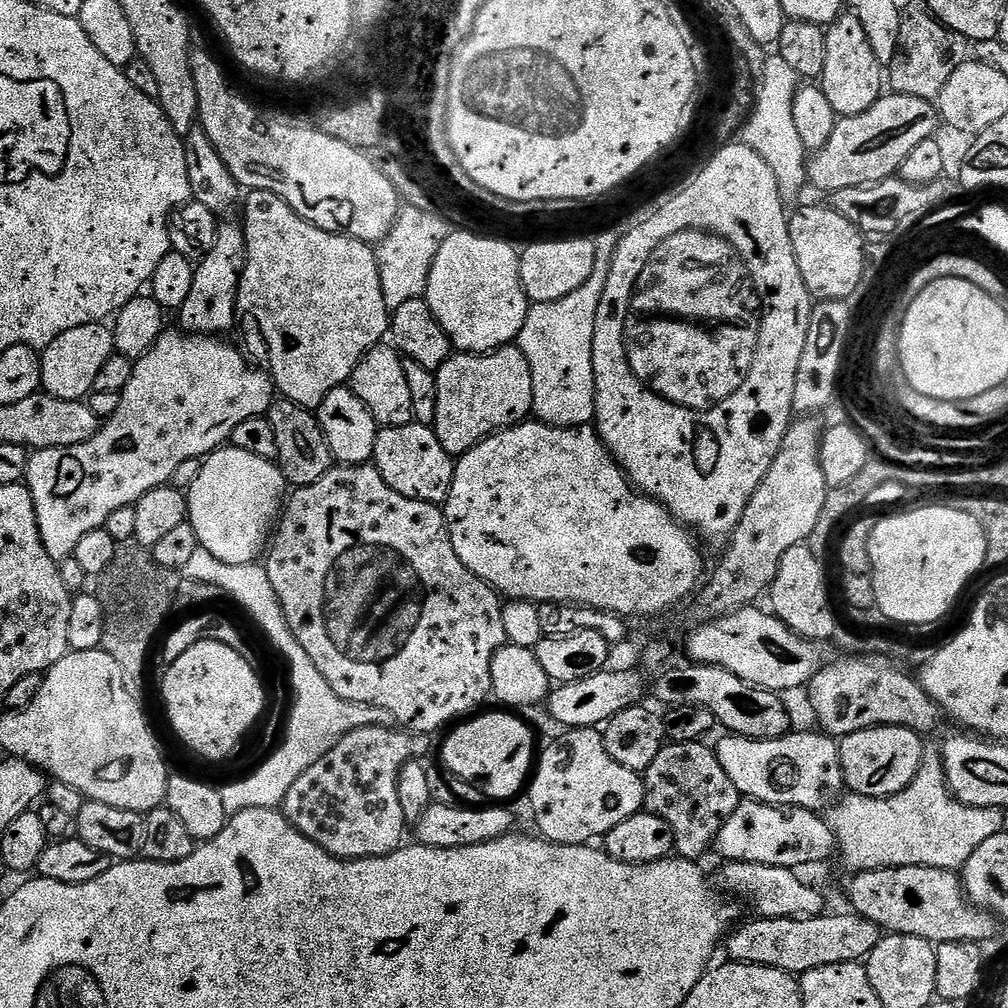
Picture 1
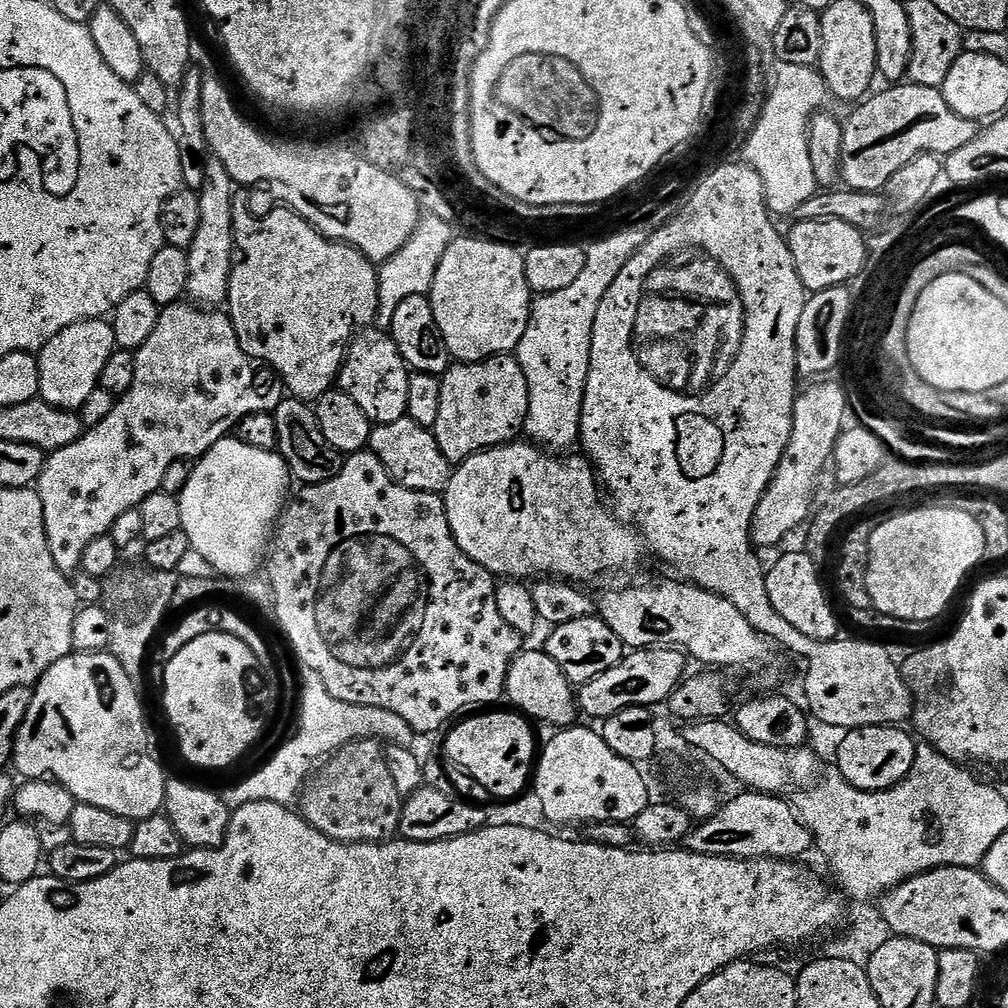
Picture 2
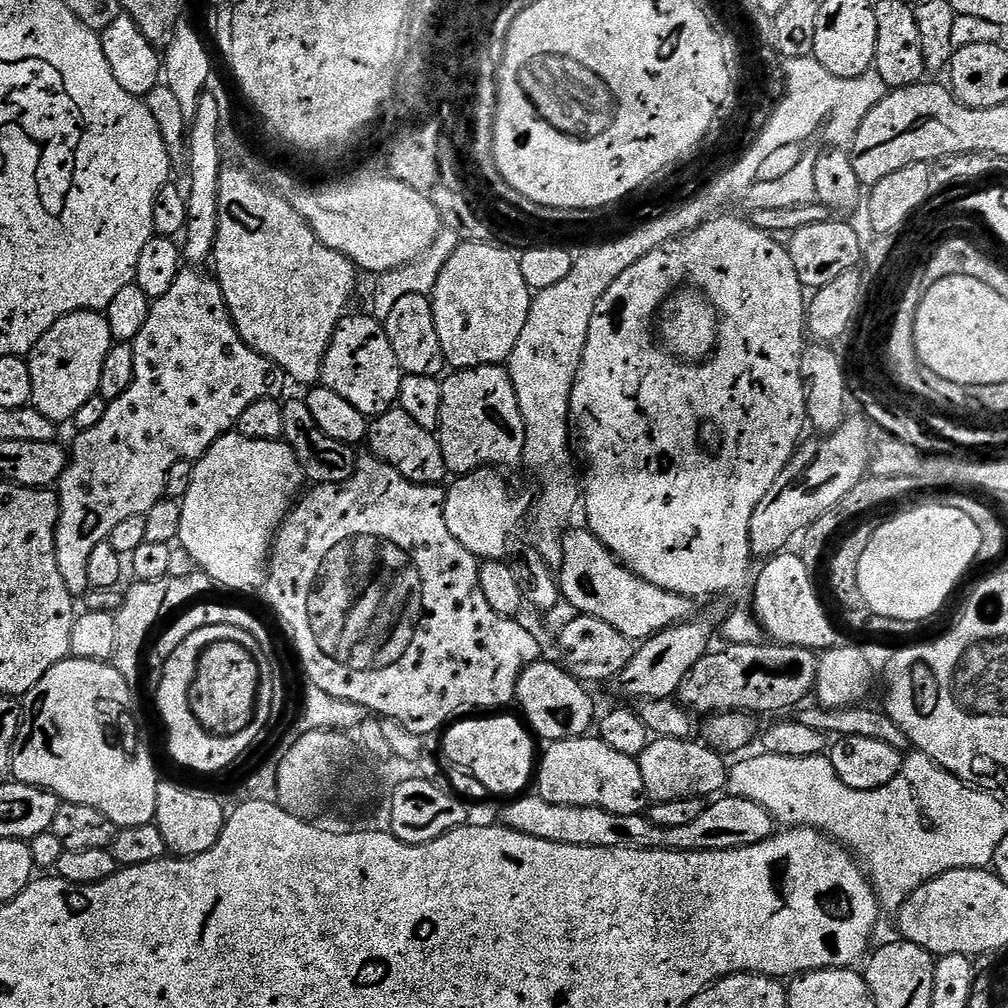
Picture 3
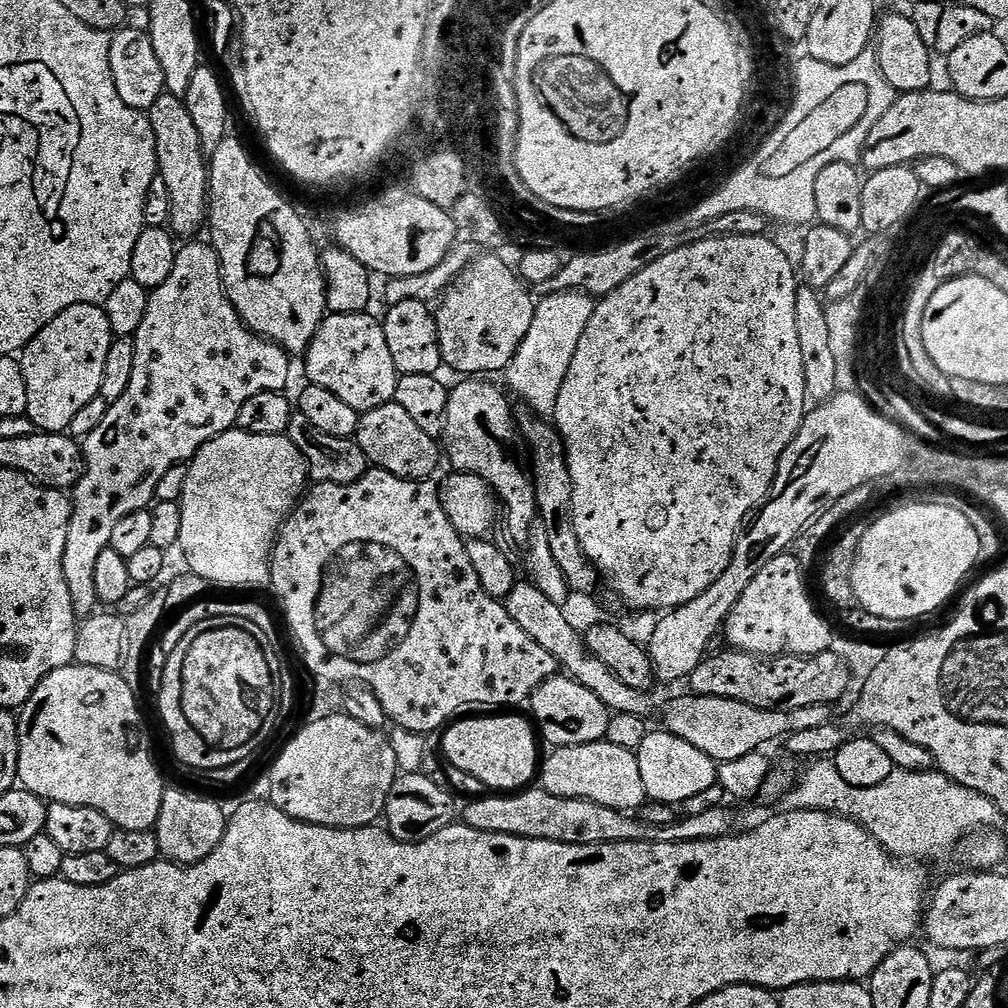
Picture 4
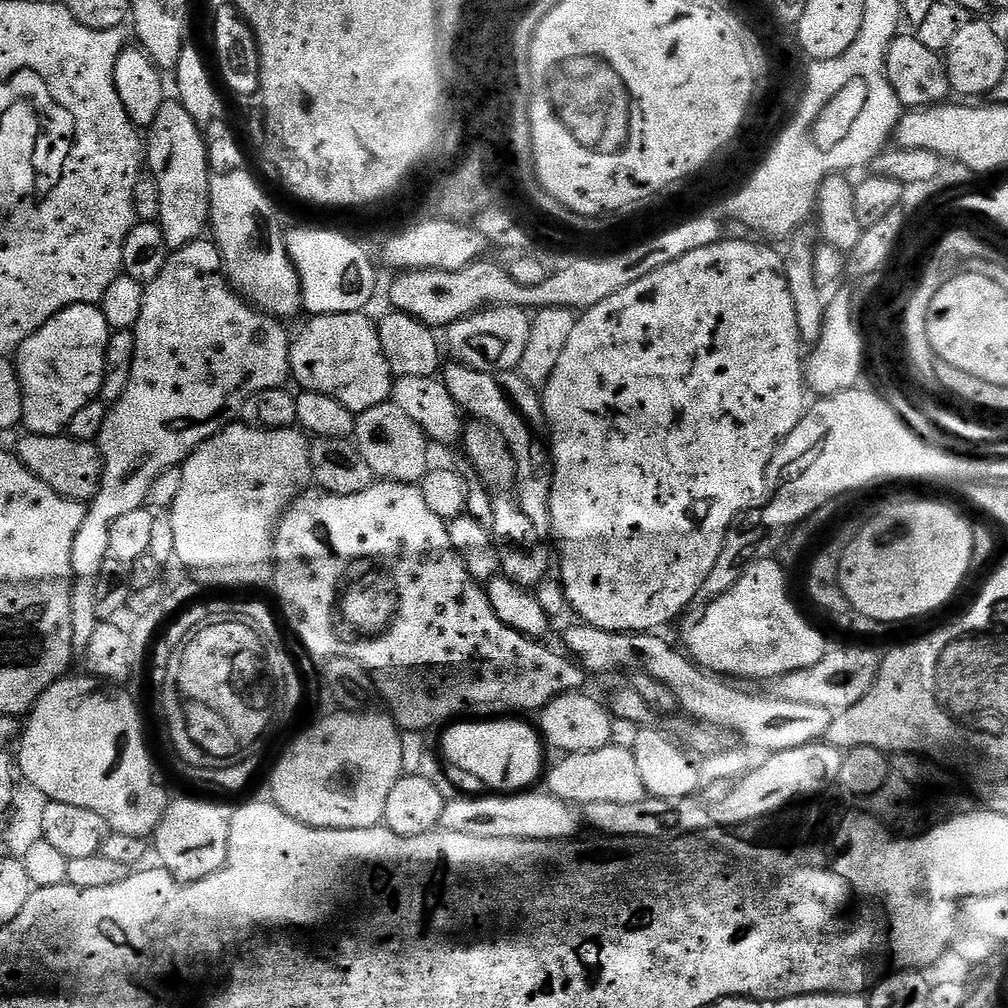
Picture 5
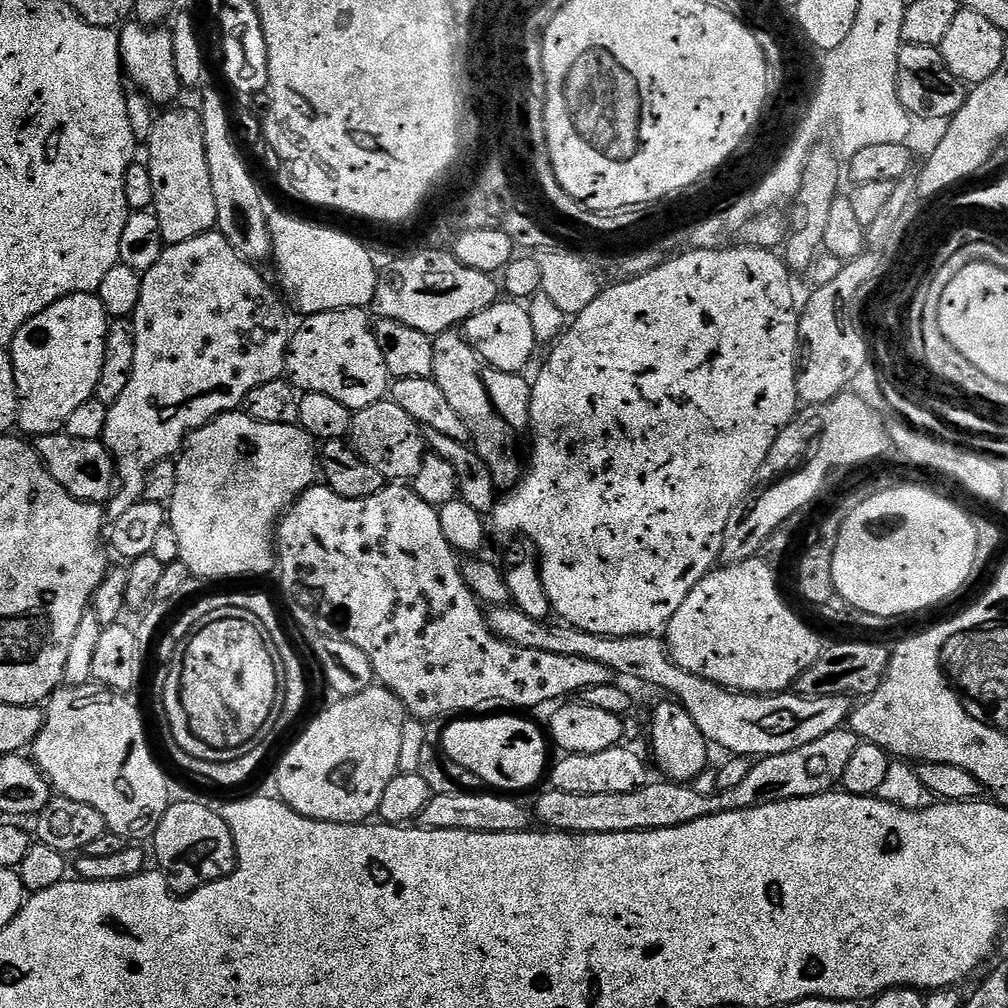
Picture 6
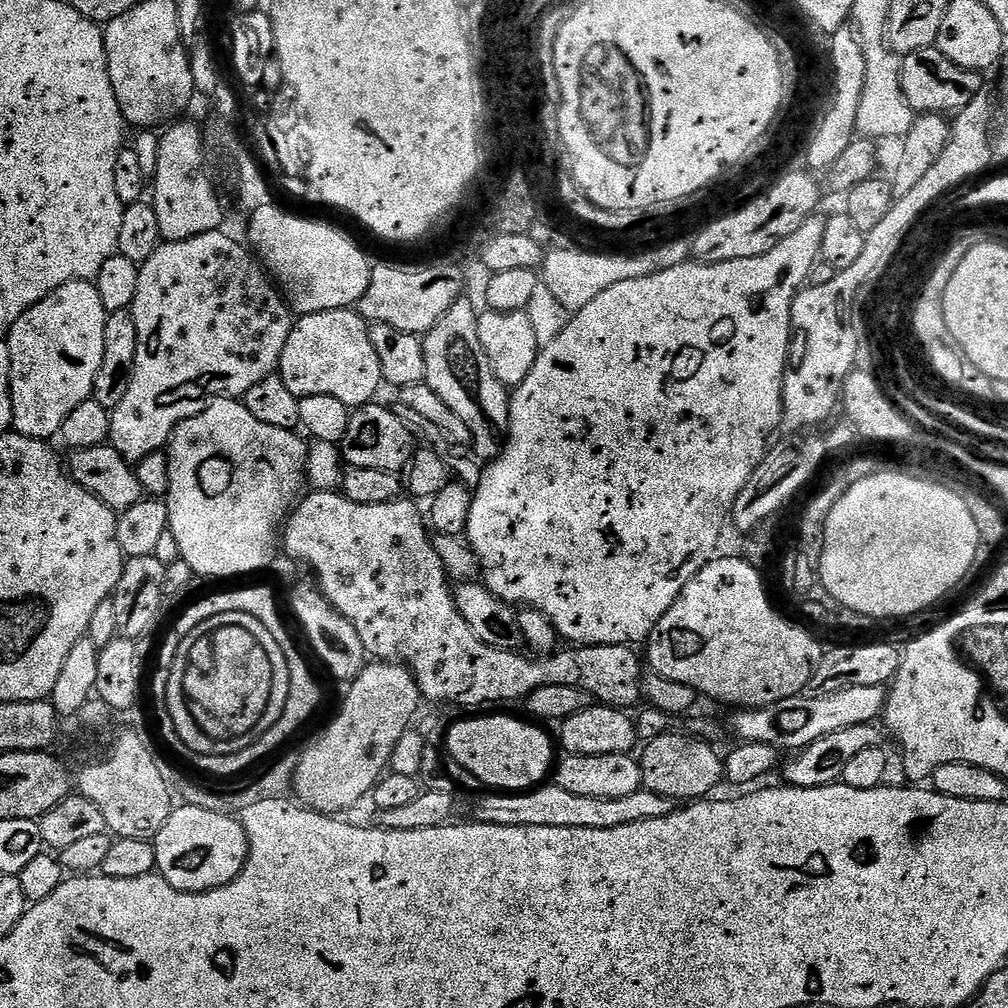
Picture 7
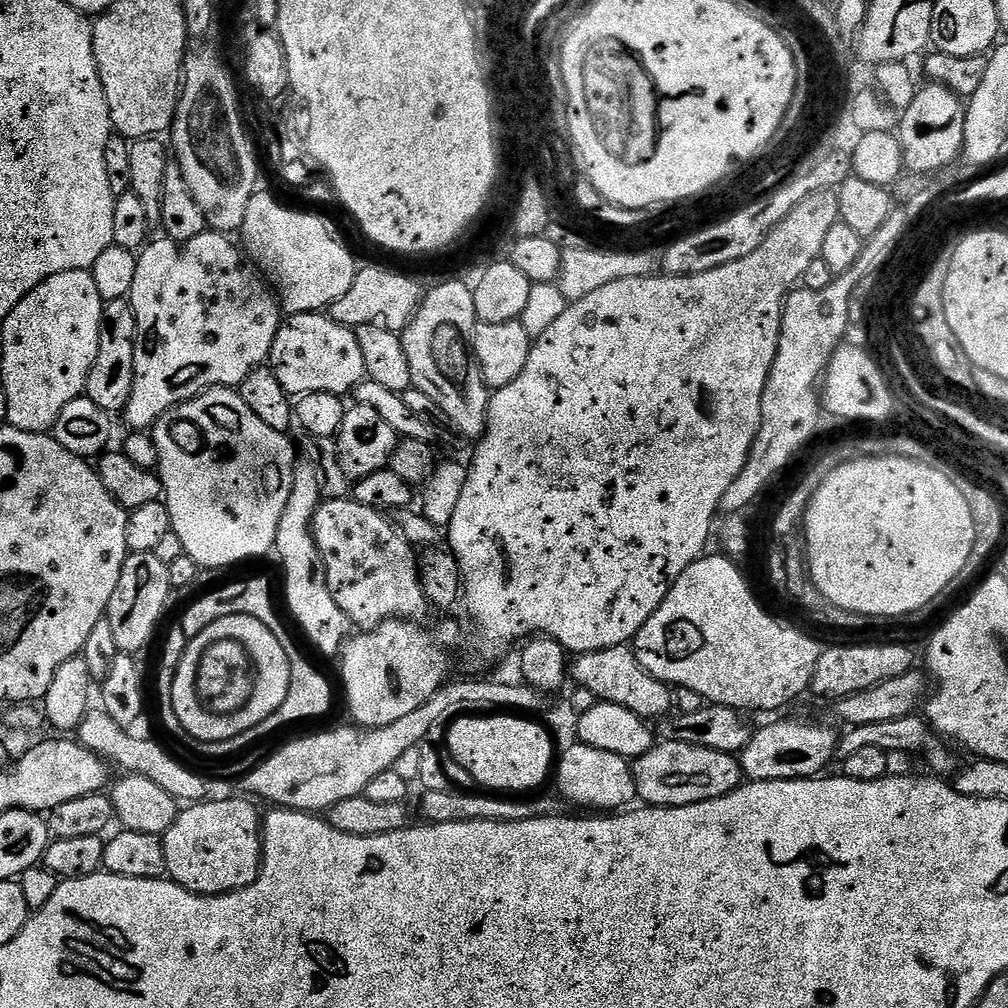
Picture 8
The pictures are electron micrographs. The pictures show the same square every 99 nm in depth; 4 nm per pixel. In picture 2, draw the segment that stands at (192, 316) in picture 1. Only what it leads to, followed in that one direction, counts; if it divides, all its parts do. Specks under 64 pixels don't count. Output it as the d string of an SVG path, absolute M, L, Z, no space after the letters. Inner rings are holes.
M209 155L206 162L206 174L202 178L200 193L200 220L198 234L194 234L194 242L186 249L188 261L187 299L197 306L224 306L228 303L230 290L230 274L232 265L237 259L236 235L234 234L233 200L238 196L238 185L232 179L230 170L222 166L216 156Z

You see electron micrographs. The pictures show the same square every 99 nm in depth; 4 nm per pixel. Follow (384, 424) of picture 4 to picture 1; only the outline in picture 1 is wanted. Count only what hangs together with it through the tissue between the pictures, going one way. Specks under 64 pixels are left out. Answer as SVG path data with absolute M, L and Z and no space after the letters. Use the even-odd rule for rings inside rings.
M413 422L397 428L380 428L376 433L372 460L390 490L398 490L398 494L418 502L441 506L447 502L456 465L453 453L442 450L435 427Z

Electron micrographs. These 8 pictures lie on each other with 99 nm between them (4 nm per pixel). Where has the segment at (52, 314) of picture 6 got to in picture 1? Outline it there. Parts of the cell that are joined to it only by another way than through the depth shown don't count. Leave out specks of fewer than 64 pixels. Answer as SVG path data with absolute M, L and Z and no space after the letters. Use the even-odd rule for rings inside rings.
M104 322L74 326L74 330L58 334L58 338L40 352L43 391L59 400L84 400L91 396L94 378L98 378L103 364L114 355L115 347L111 327Z

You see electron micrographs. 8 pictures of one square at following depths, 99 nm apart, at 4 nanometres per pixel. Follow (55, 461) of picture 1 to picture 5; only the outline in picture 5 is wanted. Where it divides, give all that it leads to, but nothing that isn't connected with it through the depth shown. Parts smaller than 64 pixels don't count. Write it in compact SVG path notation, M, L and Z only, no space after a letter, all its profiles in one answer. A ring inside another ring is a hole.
M201 238L195 240L193 244L187 244L184 248L177 248L171 253L162 266L162 274L154 278L144 290L142 298L142 314L138 314L138 322L135 326L136 334L136 353L134 354L134 366L130 374L130 386L122 394L122 398L108 410L108 417L102 426L98 437L98 447L101 456L104 457L104 473L100 479L100 488L96 496L87 505L82 530L78 530L78 538L74 538L74 550L72 551L72 650L73 653L82 654L86 646L90 646L90 637L94 630L102 623L102 617L98 610L98 578L102 574L102 562L108 557L110 550L110 526L122 514L127 514L130 510L138 510L149 503L148 495L150 486L154 486L154 478L162 474L162 470L175 468L183 465L191 452L195 452L209 436L215 436L225 426L231 425L237 419L246 402L255 392L261 392L267 388L278 388L287 381L290 376L290 365L288 354L290 351L290 332L283 328L281 321L275 316L268 315L267 312L253 306L249 301L240 295L239 291L222 275L222 261L220 259L220 250L215 243Z

